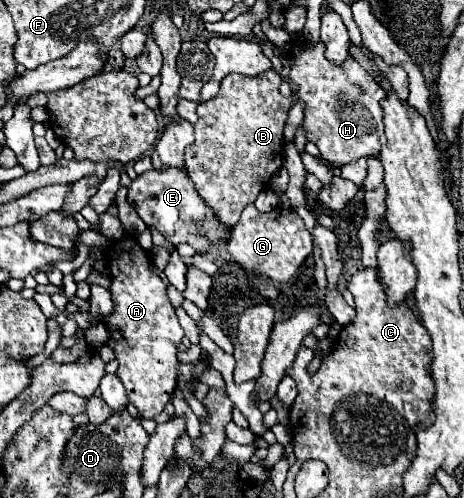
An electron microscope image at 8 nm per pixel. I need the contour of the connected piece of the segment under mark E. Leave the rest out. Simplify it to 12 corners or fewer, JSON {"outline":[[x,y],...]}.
{"outline":[[148,171],[128,199],[174,247],[202,255],[222,225],[186,171]]}

